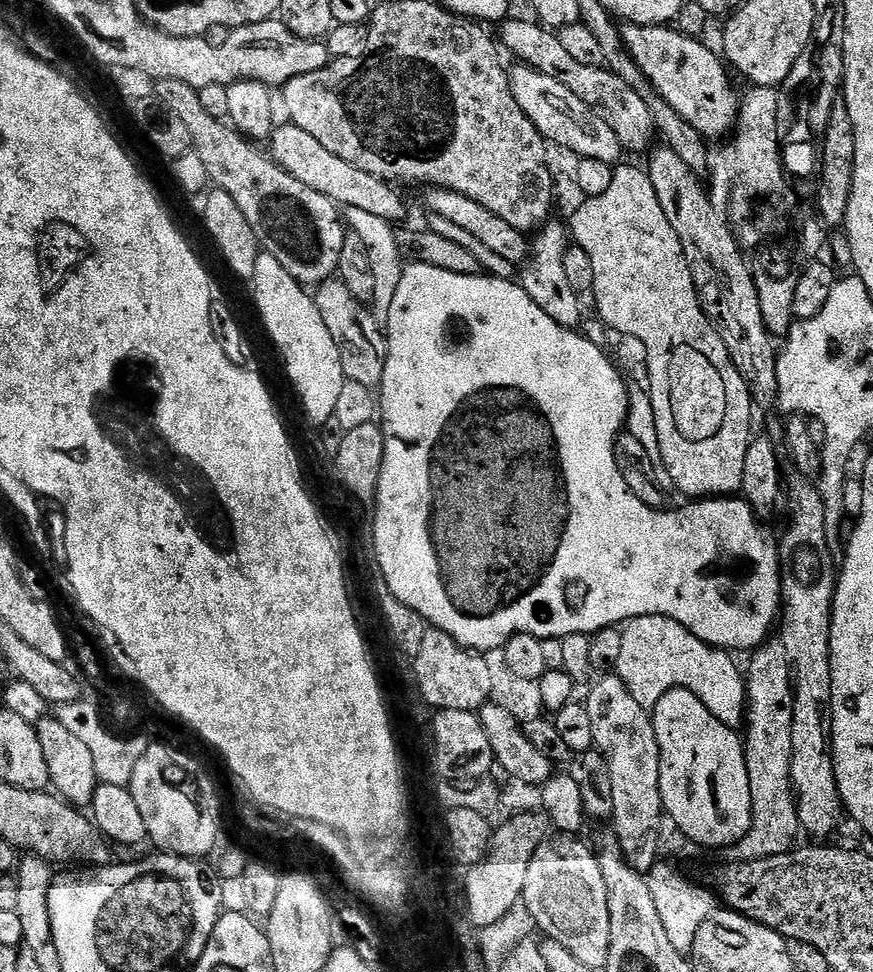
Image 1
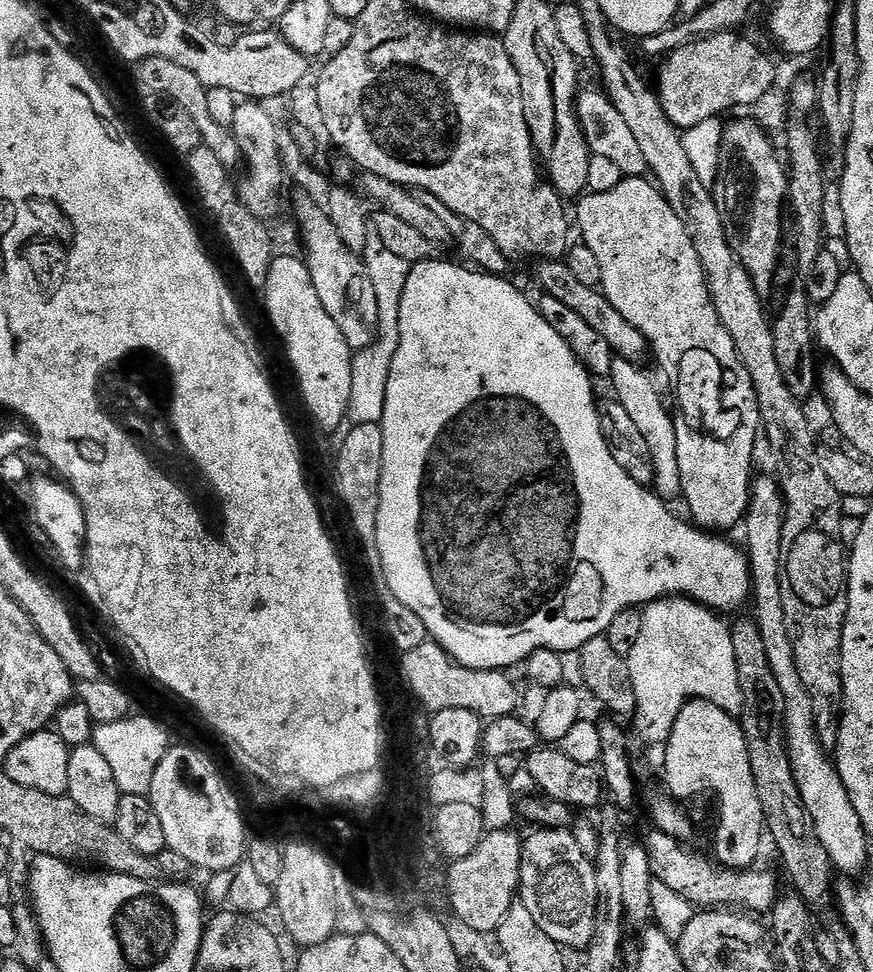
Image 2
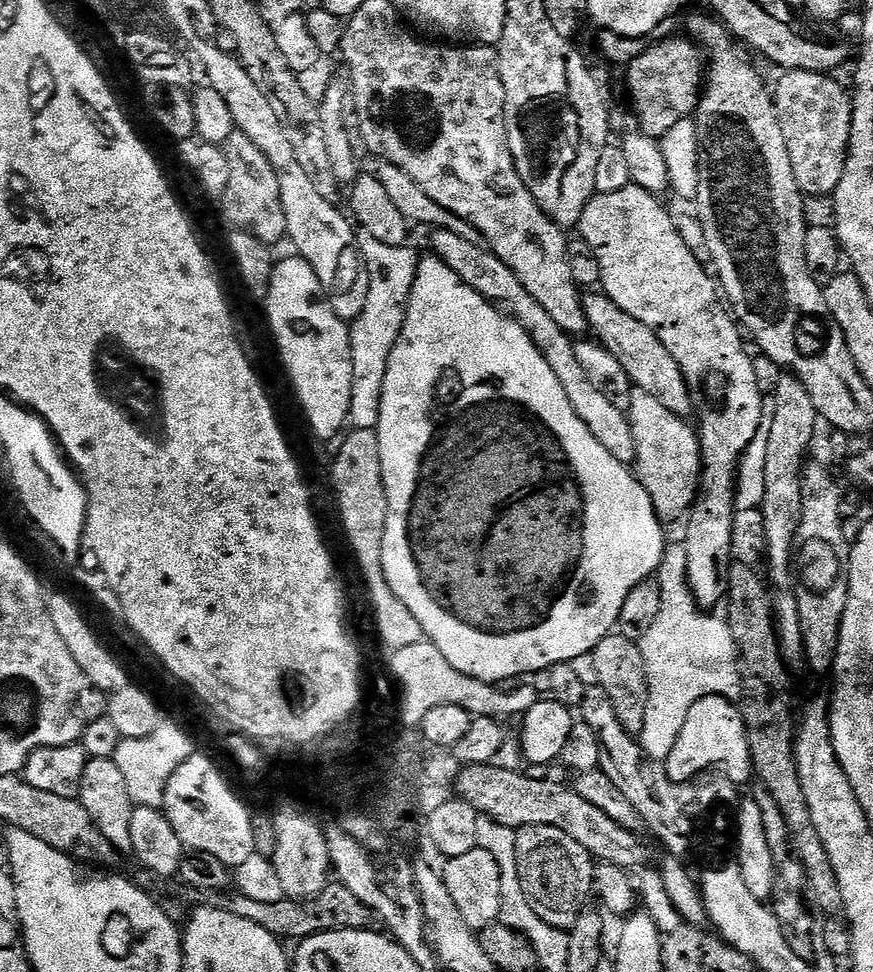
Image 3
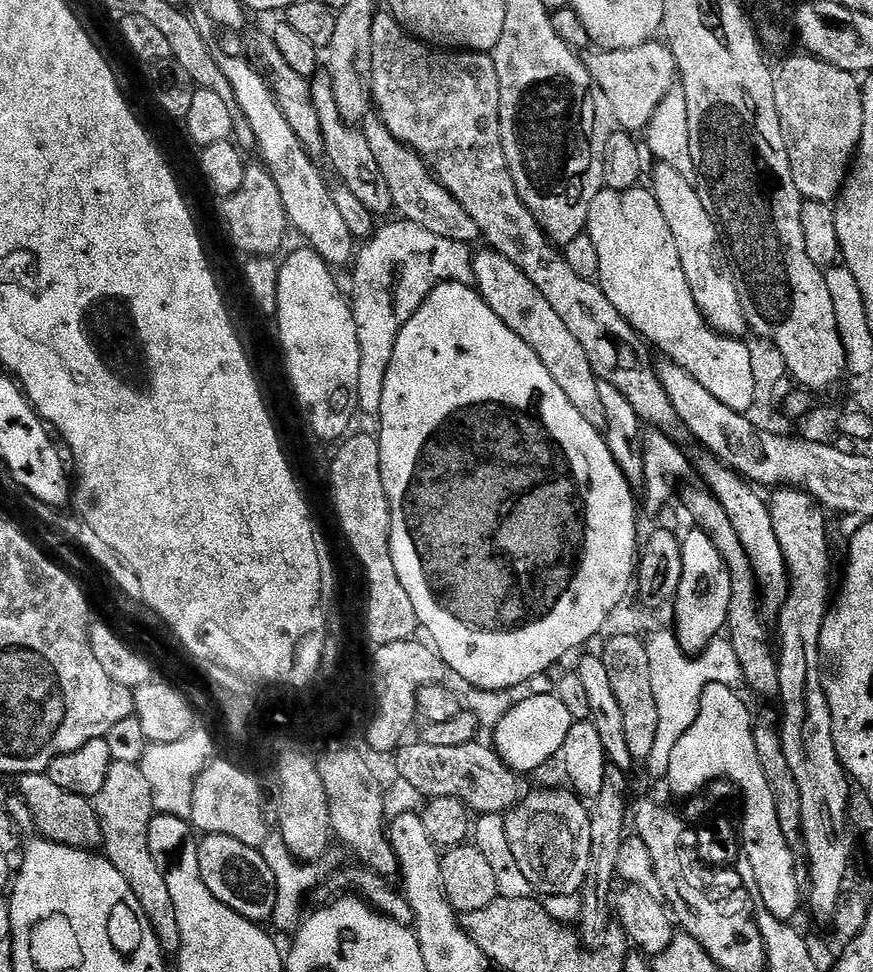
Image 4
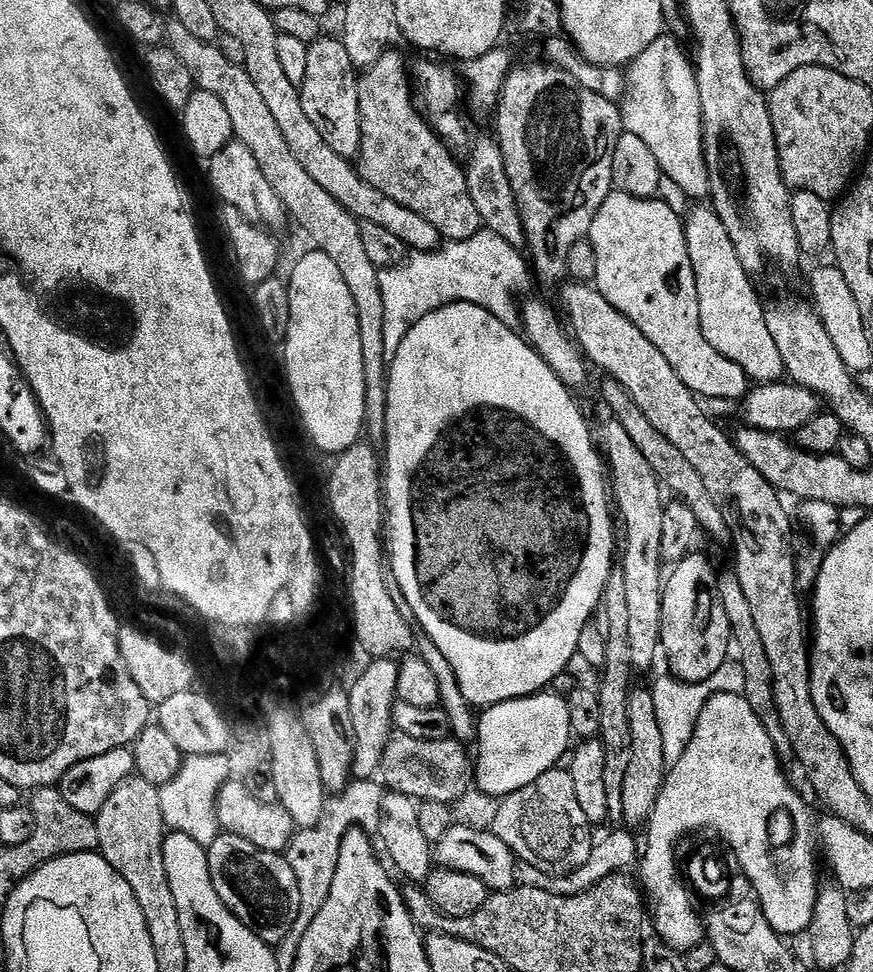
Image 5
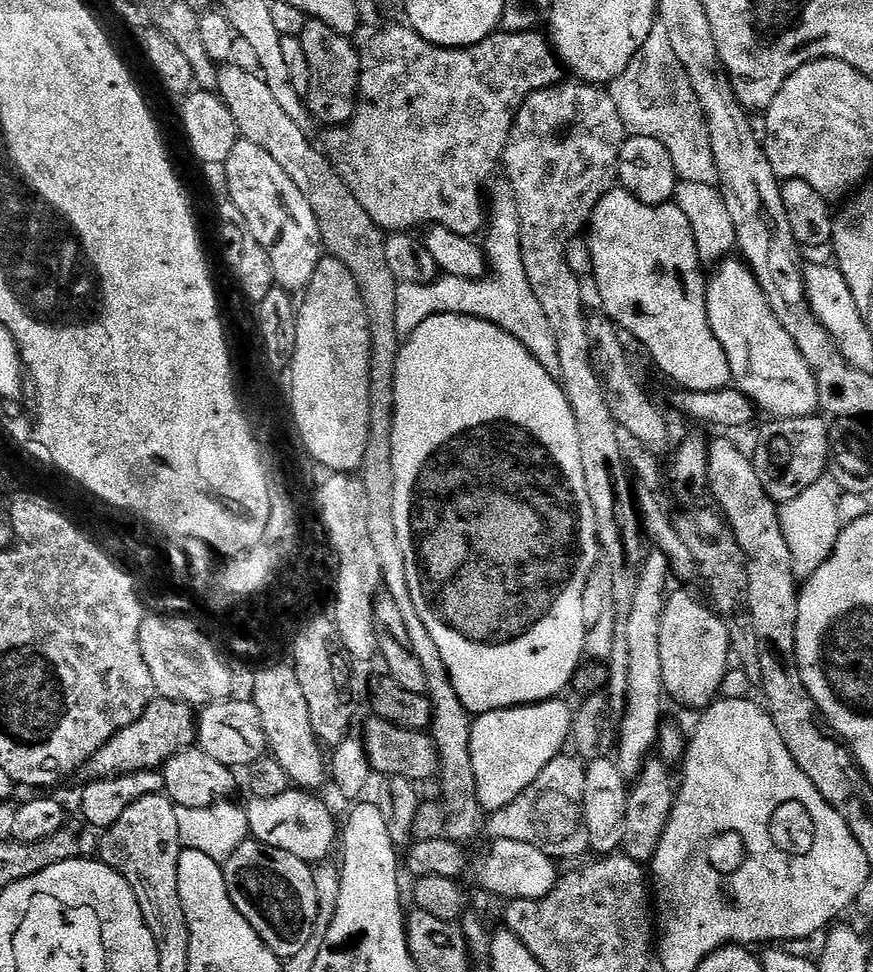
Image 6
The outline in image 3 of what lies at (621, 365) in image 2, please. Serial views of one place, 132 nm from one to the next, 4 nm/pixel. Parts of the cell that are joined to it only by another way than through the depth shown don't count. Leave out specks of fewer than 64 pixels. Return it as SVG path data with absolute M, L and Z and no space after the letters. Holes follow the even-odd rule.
M638 387L632 389L627 414L634 435L634 474L650 496L656 516L664 524L680 517L683 519L695 503L699 487L702 457L697 431L693 427L691 429L683 417L674 415L663 406L658 398L651 397L646 390Z

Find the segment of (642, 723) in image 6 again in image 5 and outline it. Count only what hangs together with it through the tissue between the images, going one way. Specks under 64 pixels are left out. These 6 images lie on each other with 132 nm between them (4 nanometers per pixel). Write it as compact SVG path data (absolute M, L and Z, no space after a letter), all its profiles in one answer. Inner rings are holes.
M608 418L604 424L602 450L610 471L610 486L615 507L618 509L618 520L622 525L622 571L626 578L630 658L633 669L640 670L650 667L656 656L658 660L658 653L661 651L662 598L666 583L666 565L662 558L662 514L666 496L660 479L656 477L654 470L650 470L650 462L646 462L642 450L638 450L637 444L630 438L626 426L622 426L622 422L615 418Z

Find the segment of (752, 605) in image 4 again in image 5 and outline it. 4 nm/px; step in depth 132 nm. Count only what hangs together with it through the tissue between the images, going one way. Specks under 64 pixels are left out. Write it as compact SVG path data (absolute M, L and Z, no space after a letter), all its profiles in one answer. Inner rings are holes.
M611 378L605 379L605 381L604 400L608 403L609 410L612 411L609 413L616 420L622 422L622 426L626 426L626 432L637 444L638 450L642 450L646 462L650 462L650 470L654 470L654 474L660 479L661 485L669 493L672 491L671 495L675 499L682 501L686 506L690 506L690 510L694 510L694 518L698 518L701 533L709 532L716 540L731 541L732 532L728 529L726 518L714 502L710 490L706 490L706 482L702 482L698 470L694 470L694 466L690 466L689 460L674 447L674 442L670 442L670 438L666 438L662 434L658 434L658 430L654 430L650 418L646 418L646 414L642 414L642 410L638 410L638 402L634 402L634 398L630 398L630 394L618 381Z

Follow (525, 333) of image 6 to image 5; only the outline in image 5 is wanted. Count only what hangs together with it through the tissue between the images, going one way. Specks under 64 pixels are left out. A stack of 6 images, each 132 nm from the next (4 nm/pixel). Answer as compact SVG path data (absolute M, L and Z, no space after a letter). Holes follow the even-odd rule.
M482 230L478 234L474 234L474 238L466 238L465 240L458 240L455 242L445 243L443 245L443 247L441 247L439 250L437 250L435 252L415 253L415 255L413 255L411 258L405 259L403 263L397 264L395 267L381 271L380 285L382 286L382 306L386 310L386 322L384 323L384 333L386 334L386 354L389 356L389 358L392 357L393 354L396 353L396 348L398 346L402 346L402 338L406 338L406 334L409 332L410 329L412 329L415 326L415 324L417 324L418 322L422 322L422 318L426 318L426 314L430 314L431 312L433 312L434 310L438 310L439 308L444 308L448 304L473 304L474 306L482 306L483 308L486 309L487 312L489 312L490 314L494 314L494 318L498 318L499 320L501 320L504 323L504 325L506 325L507 328L511 328L513 330L519 329L522 324L522 312L521 312L521 309L518 307L518 300L517 300L517 304L516 304L516 295L518 295L519 292L522 291L523 288L527 286L528 272L529 272L529 276L530 276L530 264L529 264L529 261L526 259L525 253L523 251L521 251L521 249L515 248L515 246L513 244L511 244L510 242L506 242L506 238L502 238L501 236L498 235L497 232L490 232L487 230Z

